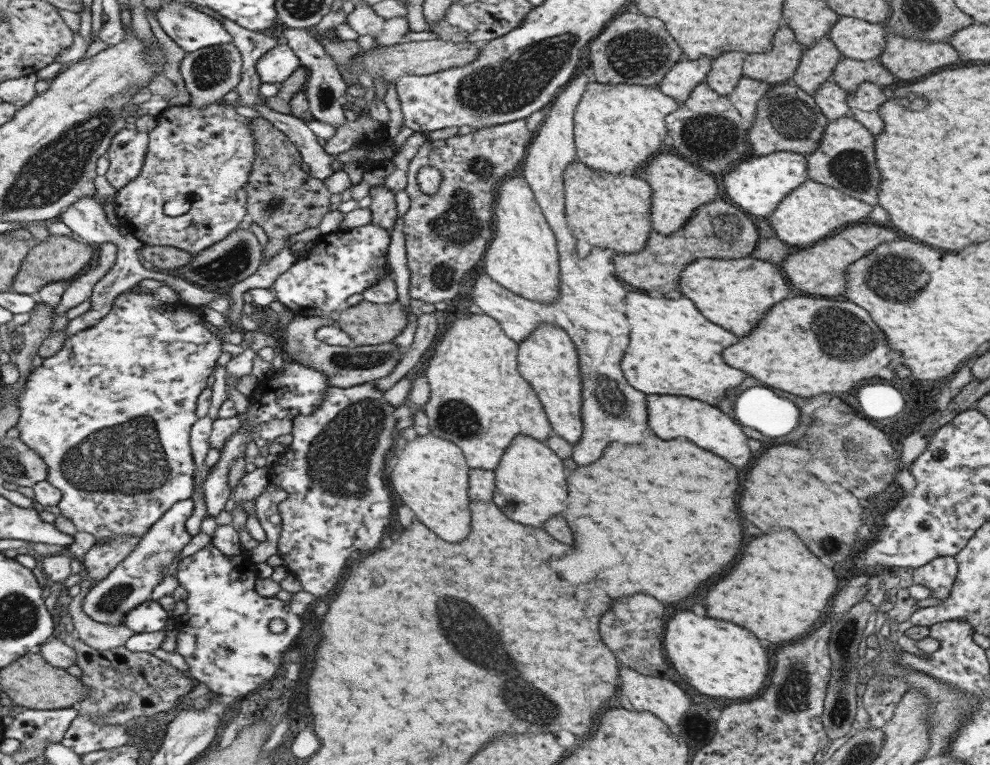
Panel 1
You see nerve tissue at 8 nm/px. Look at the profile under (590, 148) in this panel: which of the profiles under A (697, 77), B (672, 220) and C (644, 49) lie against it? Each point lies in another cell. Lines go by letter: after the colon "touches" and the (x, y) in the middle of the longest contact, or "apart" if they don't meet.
A: touches (666, 94)
B: touches (656, 153)
C: touches (624, 83)

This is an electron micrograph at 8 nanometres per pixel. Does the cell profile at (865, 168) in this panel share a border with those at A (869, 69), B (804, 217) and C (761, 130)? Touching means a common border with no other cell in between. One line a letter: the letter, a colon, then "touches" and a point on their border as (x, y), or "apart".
A: apart
B: touches (839, 190)
C: touches (818, 139)

